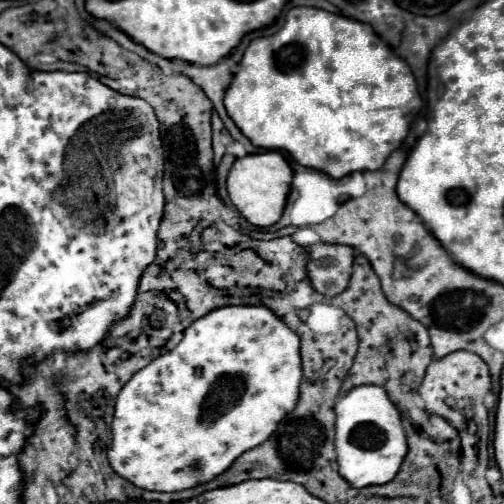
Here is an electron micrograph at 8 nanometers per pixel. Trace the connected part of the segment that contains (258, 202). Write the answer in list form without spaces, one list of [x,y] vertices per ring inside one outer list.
[[[266,151],[236,159],[228,175],[228,195],[240,215],[256,227],[270,227],[280,221],[292,185],[292,169],[282,153]]]

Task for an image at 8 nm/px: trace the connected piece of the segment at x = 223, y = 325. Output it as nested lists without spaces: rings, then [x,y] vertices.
[[[226,305],[226,307],[212,309],[204,317],[196,319],[184,331],[184,339],[170,353],[154,359],[148,367],[138,371],[122,387],[120,395],[116,397],[116,407],[114,407],[112,449],[108,451],[108,461],[120,477],[124,477],[124,479],[132,481],[136,487],[142,487],[148,491],[182,491],[182,489],[190,489],[198,483],[206,483],[206,481],[214,479],[216,475],[220,475],[222,471],[226,471],[234,463],[234,459],[238,459],[244,451],[264,443],[274,433],[278,423],[296,407],[300,381],[302,381],[300,337],[280,317],[276,317],[268,307],[264,307],[264,305]]]

